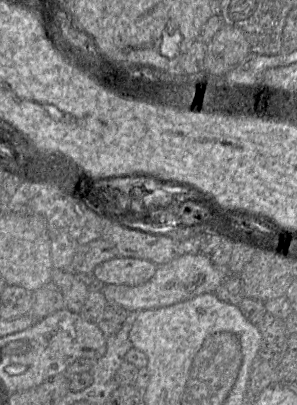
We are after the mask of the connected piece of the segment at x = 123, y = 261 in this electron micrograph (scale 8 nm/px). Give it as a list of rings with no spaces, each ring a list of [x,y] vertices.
[[[115,257],[97,265],[92,277],[99,284],[141,285],[155,274],[157,265],[145,259]]]

